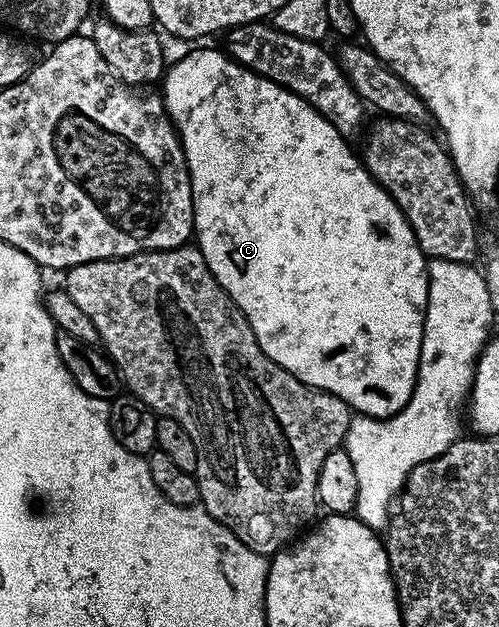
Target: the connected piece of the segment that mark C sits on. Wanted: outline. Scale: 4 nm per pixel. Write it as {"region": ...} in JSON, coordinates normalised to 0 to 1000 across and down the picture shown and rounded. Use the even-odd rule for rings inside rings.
{"region":[[[443,78],[437,80],[389,80],[383,86],[369,88],[351,105],[347,100],[335,110],[321,131],[321,139],[325,137],[325,144],[321,142],[325,166],[333,172],[333,180],[339,182],[343,195],[349,198],[349,206],[357,211],[357,222],[365,225],[365,241],[373,250],[373,266],[381,276],[381,298],[385,300],[385,319],[389,321],[389,373],[393,375],[393,386],[397,380],[395,397],[409,408],[413,426],[421,431],[425,442],[445,455],[453,470],[477,486],[481,498],[497,510],[497,517],[505,523],[505,530],[513,536],[521,555],[547,577],[561,581],[561,587],[569,587],[581,596],[591,596],[609,614],[631,616],[635,622],[655,622],[659,628],[671,628],[675,635],[687,635],[703,656],[715,657],[719,662],[735,667],[786,667],[790,662],[800,660],[822,641],[822,635],[830,628],[830,611],[838,608],[838,576],[846,566],[846,531],[850,530],[854,480],[858,478],[858,459],[862,458],[858,413],[846,404],[838,380],[826,370],[818,351],[806,343],[806,333],[784,319],[782,308],[743,284],[723,250],[711,241],[707,246],[693,234],[699,233],[695,222],[681,217],[677,206],[657,190],[641,185],[641,179],[633,179],[633,172],[625,172],[621,164],[609,161],[599,150],[571,144],[567,137],[553,134],[545,128],[537,128],[525,118],[513,118],[507,112],[495,112],[491,105],[469,97],[459,86],[447,83]]]}

